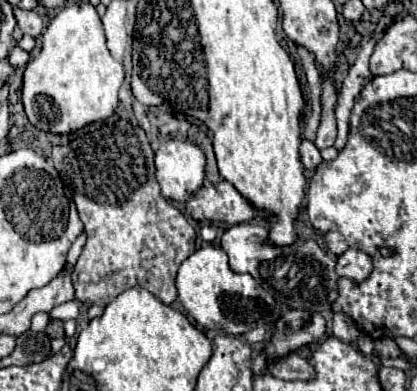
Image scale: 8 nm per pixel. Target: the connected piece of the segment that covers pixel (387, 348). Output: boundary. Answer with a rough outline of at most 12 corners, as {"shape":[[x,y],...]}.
{"shape":[[378,339],[374,351],[378,355],[400,355],[394,339]]}

